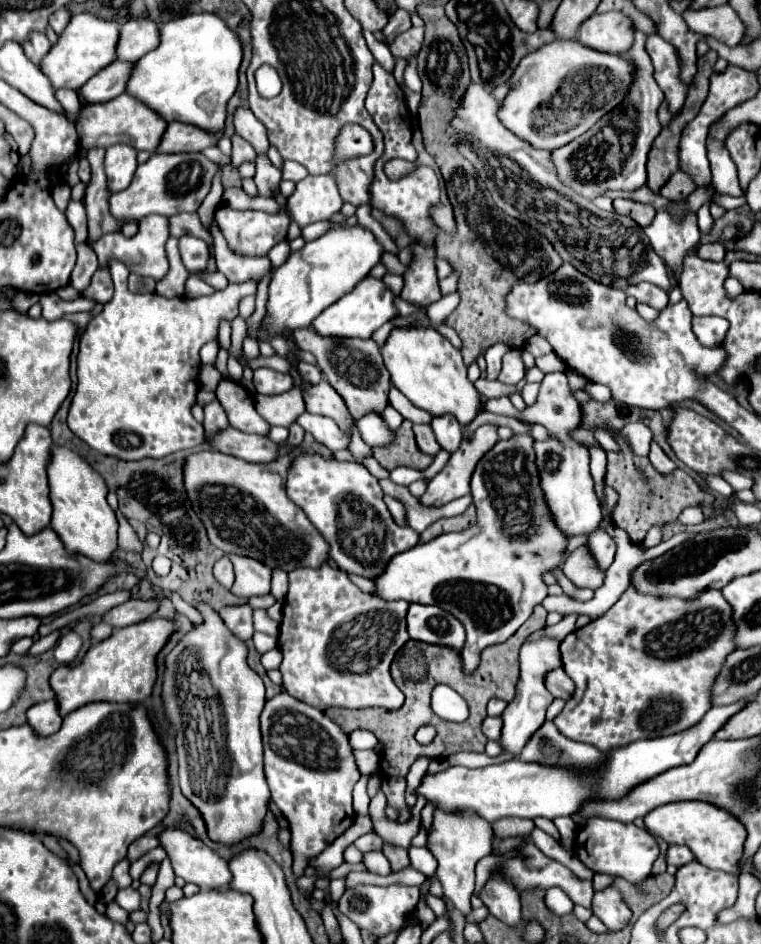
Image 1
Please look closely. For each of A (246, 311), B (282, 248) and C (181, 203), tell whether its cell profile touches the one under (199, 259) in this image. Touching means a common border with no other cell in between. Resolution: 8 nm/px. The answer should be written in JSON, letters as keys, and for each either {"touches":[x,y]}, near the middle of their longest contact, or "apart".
{"A":"apart","B":"apart","C":"apart"}

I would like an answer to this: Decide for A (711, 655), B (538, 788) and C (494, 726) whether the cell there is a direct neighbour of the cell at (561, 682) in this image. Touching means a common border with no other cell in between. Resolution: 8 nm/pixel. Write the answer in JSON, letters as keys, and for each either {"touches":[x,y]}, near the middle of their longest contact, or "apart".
{"A":{"touches":[571,680]},"B":"apart","C":"apart"}

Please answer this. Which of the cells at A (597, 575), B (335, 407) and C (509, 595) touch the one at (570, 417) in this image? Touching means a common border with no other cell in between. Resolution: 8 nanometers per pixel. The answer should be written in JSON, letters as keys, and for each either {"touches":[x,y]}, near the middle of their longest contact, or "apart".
{"A":{"touches":[593,557]},"B":"apart","C":{"touches":[544,494]}}

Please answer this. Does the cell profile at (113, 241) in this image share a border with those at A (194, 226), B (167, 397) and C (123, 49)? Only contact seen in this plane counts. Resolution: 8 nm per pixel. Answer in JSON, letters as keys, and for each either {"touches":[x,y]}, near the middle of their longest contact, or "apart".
{"A":{"touches":[168,227]},"B":{"touches":[119,260]},"C":"apart"}

